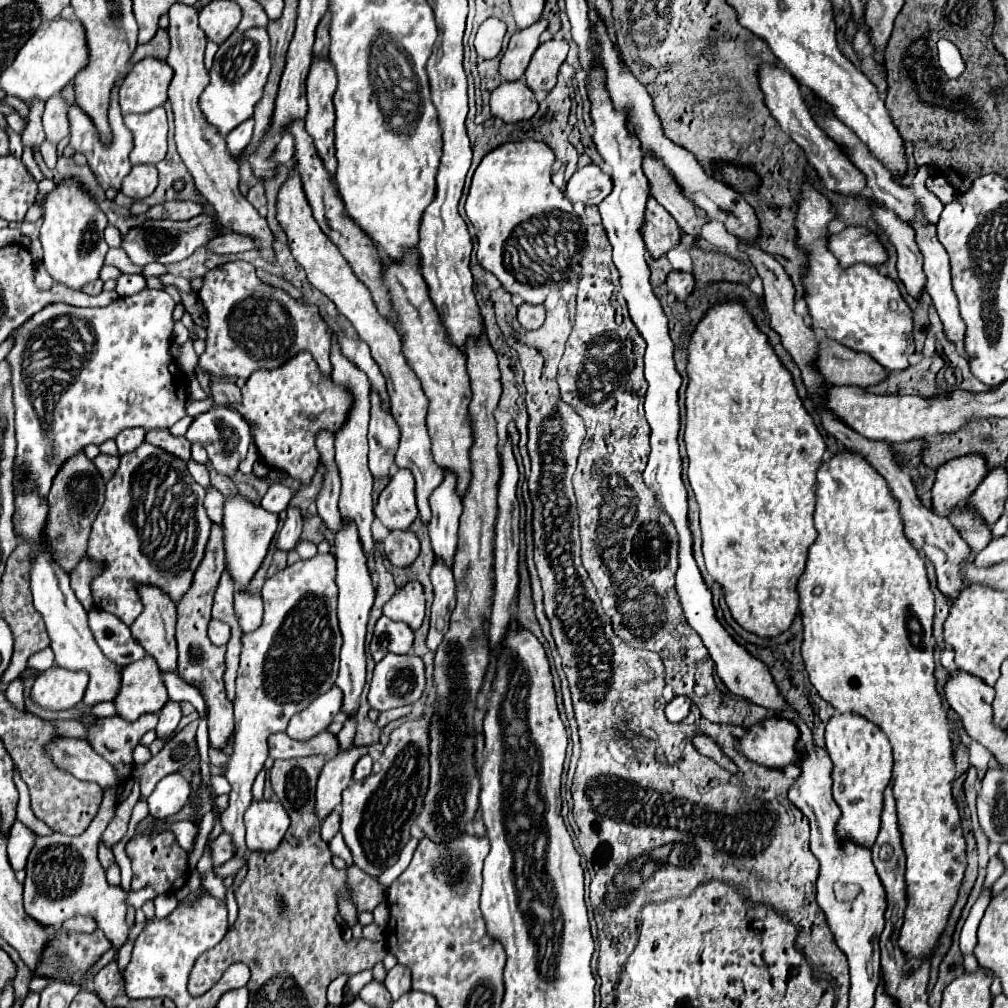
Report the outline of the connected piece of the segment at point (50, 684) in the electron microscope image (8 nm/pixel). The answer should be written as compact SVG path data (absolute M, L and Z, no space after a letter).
M51 667L35 679L31 687L31 701L49 711L65 711L81 703L85 689L87 689L85 671Z

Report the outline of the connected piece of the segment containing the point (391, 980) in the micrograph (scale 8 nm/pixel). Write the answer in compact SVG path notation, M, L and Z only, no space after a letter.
M395 965L391 971L387 971L383 983L391 993L391 999L397 1001L401 995L411 991L411 969L405 965Z

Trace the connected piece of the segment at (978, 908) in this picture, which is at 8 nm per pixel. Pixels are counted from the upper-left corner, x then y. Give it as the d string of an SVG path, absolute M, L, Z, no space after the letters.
M987 891L983 897L979 897L977 903L971 907L971 913L961 931L961 953L963 955L973 955L973 949L977 945L977 927L979 927L979 921L983 917L983 911L987 909L989 901L991 901L991 891Z

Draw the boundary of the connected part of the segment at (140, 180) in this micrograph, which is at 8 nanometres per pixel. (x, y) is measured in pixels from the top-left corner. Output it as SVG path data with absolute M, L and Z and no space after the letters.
M135 165L131 173L123 179L121 193L125 193L131 199L147 197L157 187L157 169L155 165Z

